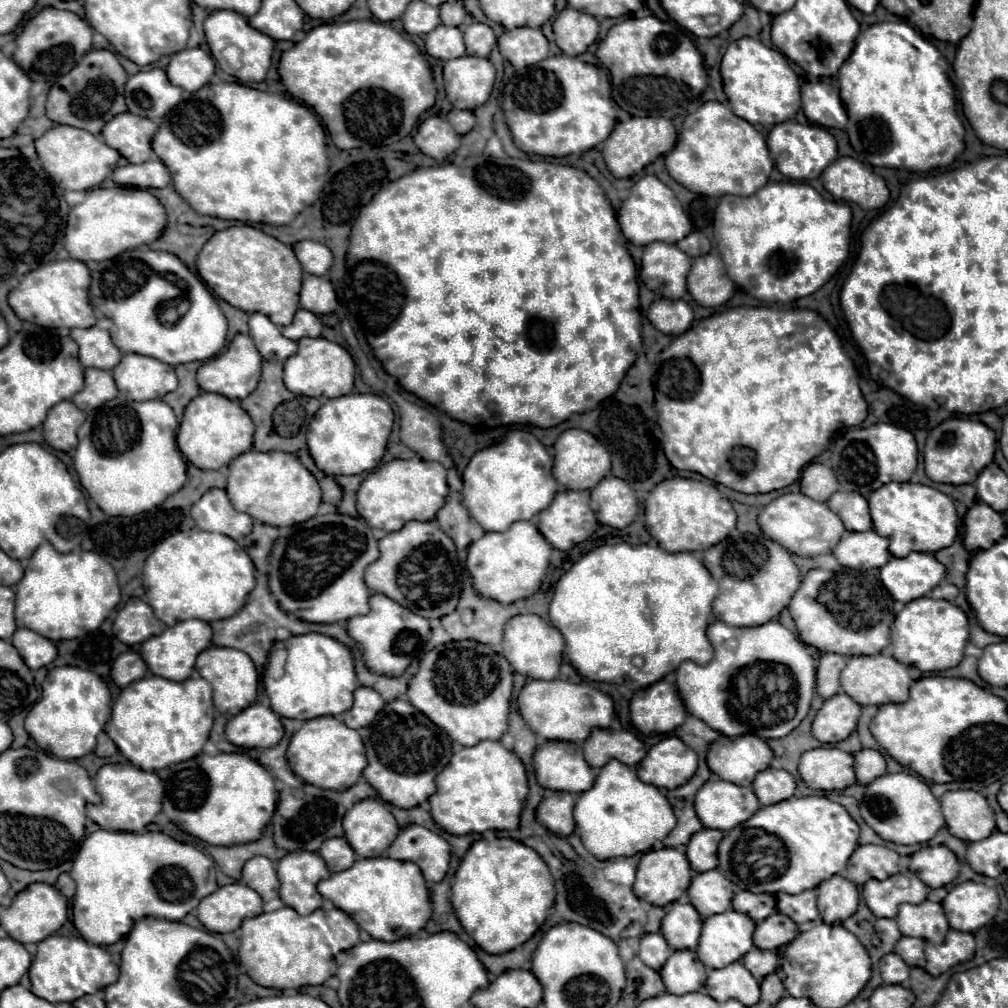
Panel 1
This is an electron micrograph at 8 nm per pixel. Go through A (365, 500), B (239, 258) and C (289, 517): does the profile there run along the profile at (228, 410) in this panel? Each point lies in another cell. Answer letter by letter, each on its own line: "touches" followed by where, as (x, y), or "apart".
A: apart
B: apart
C: touches (238, 455)

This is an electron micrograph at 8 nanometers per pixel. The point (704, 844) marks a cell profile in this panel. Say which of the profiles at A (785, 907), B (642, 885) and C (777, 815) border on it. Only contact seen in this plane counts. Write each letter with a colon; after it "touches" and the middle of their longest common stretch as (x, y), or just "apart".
A: apart
B: touches (688, 862)
C: touches (718, 848)

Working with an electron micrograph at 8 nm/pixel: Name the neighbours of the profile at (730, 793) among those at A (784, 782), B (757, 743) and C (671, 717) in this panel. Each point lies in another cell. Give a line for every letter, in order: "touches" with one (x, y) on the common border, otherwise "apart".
A: touches (756, 795)
B: touches (732, 782)
C: apart

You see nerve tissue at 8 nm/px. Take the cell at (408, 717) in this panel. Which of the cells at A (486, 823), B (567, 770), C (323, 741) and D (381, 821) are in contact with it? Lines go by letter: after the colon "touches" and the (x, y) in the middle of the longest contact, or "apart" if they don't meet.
A: touches (439, 773)
B: apart
C: touches (365, 752)
D: touches (382, 800)

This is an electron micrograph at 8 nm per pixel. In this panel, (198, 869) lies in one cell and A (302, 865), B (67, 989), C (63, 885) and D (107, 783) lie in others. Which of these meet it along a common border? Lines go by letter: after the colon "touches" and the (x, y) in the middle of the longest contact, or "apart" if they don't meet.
A: apart
B: touches (90, 943)
C: touches (74, 883)
D: touches (122, 831)

